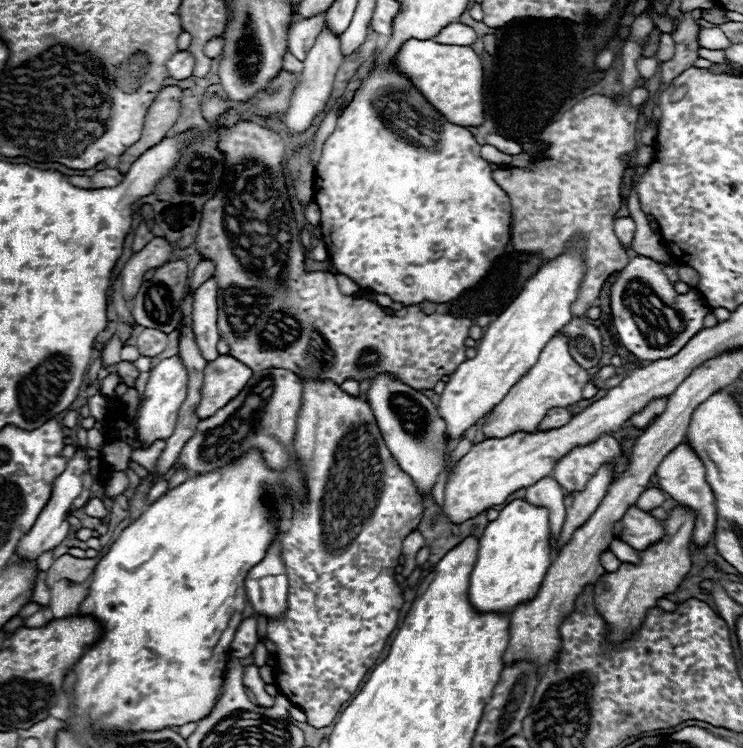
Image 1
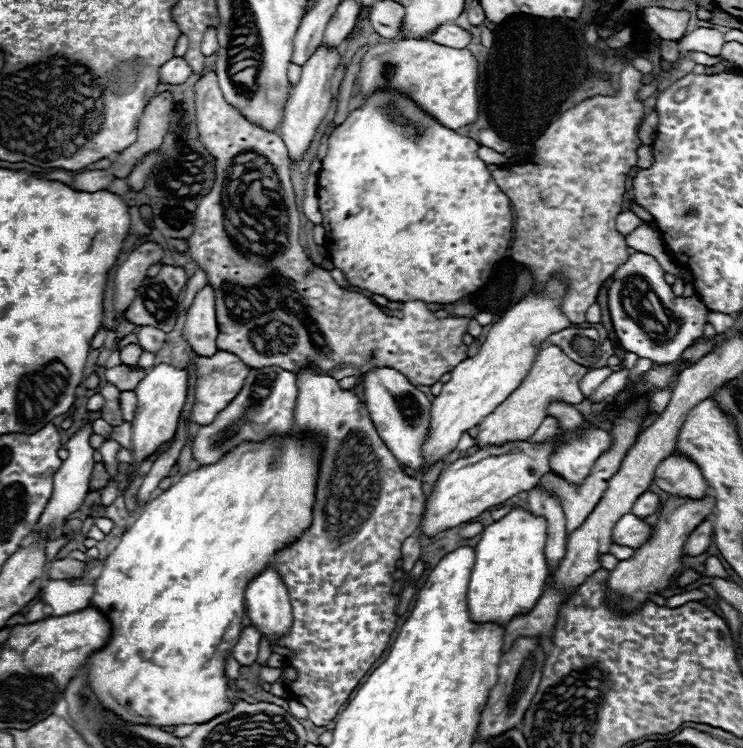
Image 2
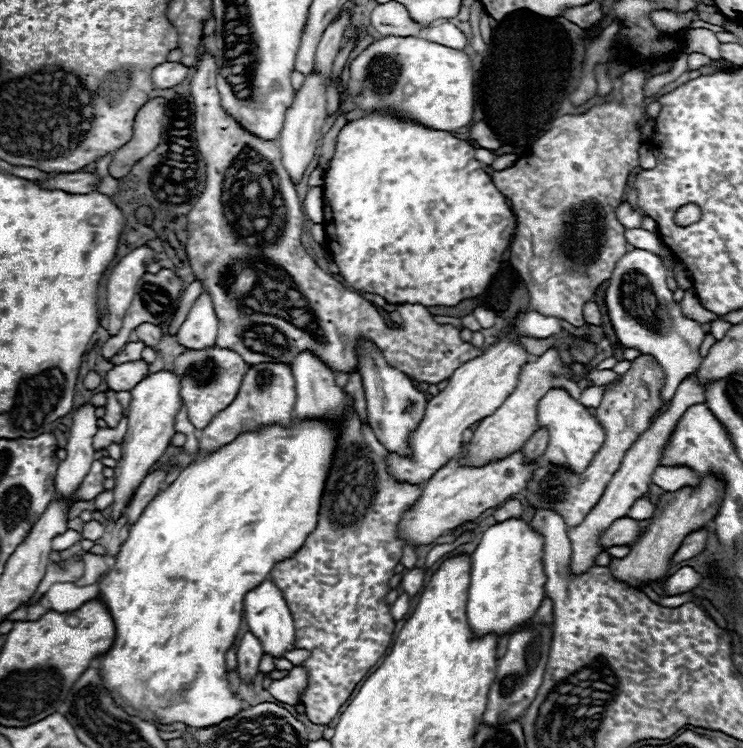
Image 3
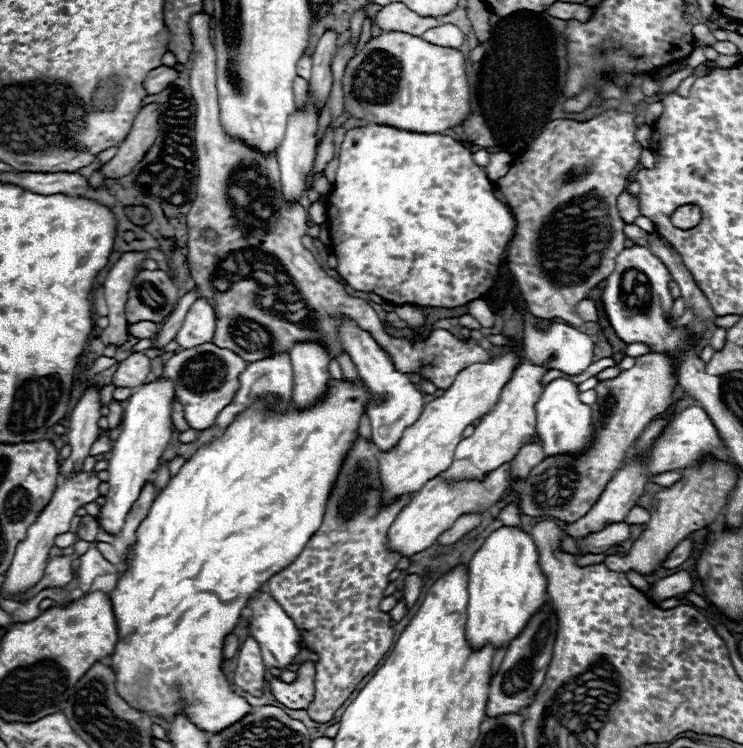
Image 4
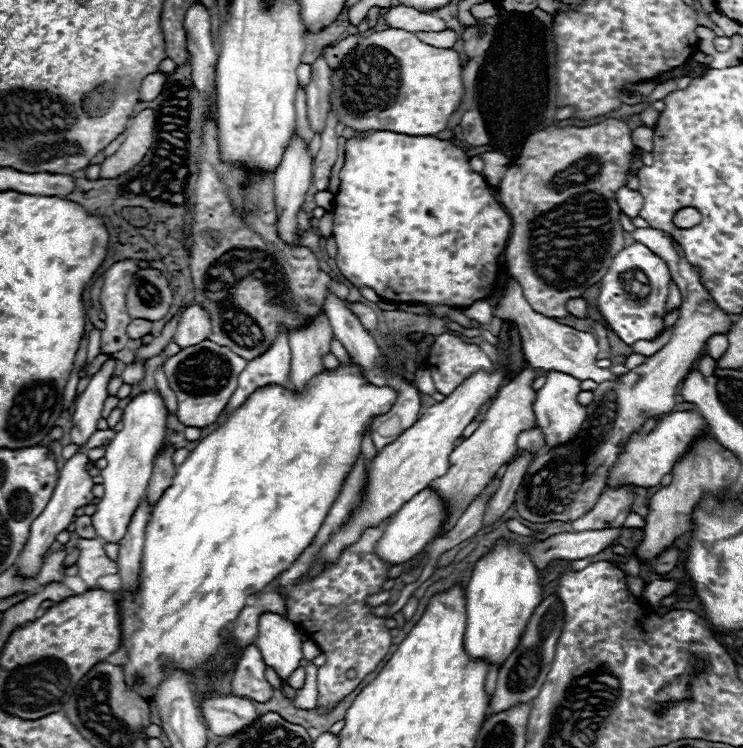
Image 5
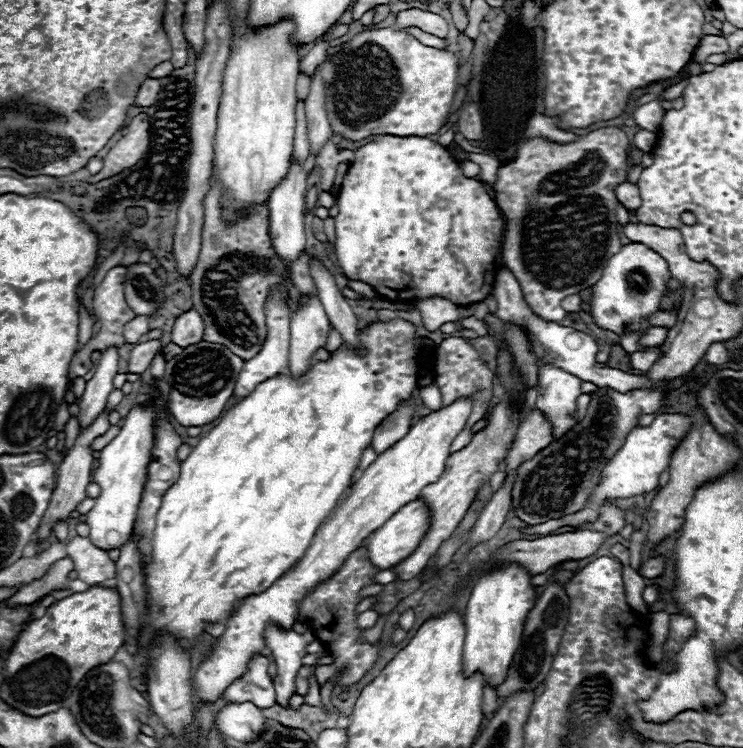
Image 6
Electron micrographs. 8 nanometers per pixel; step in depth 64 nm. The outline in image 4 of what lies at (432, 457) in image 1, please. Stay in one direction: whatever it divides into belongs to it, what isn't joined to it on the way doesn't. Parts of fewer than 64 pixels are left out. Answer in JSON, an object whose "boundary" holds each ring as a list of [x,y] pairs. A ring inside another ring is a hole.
{"boundary":[[[350,318],[342,320],[338,328],[338,338],[344,350],[350,354],[352,362],[356,364],[360,378],[364,380],[364,384],[368,384],[368,390],[378,400],[376,406],[368,408],[368,418],[372,424],[372,440],[380,450],[388,450],[398,444],[404,428],[412,426],[420,418],[422,408],[424,408],[422,392],[416,388],[416,384],[406,374],[394,368],[394,364],[390,362],[386,352],[380,348],[380,344],[366,330],[358,328],[354,320]]]}

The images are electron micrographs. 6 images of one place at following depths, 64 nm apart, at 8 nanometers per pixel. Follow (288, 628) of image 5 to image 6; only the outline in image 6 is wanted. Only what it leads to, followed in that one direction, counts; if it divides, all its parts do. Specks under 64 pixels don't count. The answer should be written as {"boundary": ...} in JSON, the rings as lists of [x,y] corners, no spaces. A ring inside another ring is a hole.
{"boundary":[[[274,626],[266,628],[266,650],[274,654],[276,660],[276,702],[286,708],[290,706],[290,696],[296,694],[296,676],[306,656],[306,646],[314,640],[312,632],[298,634],[294,630],[280,630]]]}

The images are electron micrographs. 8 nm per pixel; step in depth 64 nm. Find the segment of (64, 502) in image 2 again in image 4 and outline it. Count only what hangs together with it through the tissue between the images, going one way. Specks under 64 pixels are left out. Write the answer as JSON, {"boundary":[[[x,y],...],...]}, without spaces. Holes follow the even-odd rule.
{"boundary":[[[90,384],[90,388],[82,394],[78,404],[72,408],[70,414],[70,428],[68,428],[68,446],[72,448],[70,458],[62,460],[60,476],[68,476],[72,468],[82,470],[82,462],[90,456],[90,446],[98,434],[98,420],[100,420],[100,388],[98,384]]]}

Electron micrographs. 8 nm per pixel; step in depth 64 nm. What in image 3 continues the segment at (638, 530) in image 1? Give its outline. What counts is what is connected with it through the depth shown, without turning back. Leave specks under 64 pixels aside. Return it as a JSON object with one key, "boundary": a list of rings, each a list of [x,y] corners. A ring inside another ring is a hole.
{"boundary":[[[622,518],[616,520],[602,536],[600,536],[600,544],[602,548],[610,548],[610,546],[624,546],[624,544],[634,544],[638,540],[638,522],[630,520],[630,518]]]}

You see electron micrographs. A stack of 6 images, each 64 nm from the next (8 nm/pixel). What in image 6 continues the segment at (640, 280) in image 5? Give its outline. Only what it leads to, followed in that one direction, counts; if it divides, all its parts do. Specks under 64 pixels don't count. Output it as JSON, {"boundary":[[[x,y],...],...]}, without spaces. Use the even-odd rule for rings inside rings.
{"boundary":[[[630,242],[622,246],[620,252],[608,260],[602,278],[592,286],[590,316],[600,328],[616,334],[620,334],[622,328],[628,326],[628,332],[620,339],[623,349],[628,354],[632,354],[636,352],[636,342],[640,334],[644,334],[650,328],[650,324],[642,316],[658,312],[668,282],[670,282],[670,272],[666,260],[646,244]]]}

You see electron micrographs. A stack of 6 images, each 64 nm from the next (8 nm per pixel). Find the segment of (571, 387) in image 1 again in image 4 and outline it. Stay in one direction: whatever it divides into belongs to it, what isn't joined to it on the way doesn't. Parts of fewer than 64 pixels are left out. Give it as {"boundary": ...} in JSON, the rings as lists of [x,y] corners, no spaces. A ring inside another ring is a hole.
{"boundary":[[[520,364],[510,382],[506,384],[506,388],[502,390],[494,410],[490,410],[488,414],[484,414],[480,418],[480,422],[476,424],[476,430],[470,438],[464,438],[456,452],[454,452],[454,460],[452,466],[444,472],[446,480],[482,480],[488,472],[496,470],[498,466],[502,466],[504,462],[510,462],[516,452],[526,444],[524,440],[532,434],[536,434],[536,412],[534,412],[534,404],[540,398],[540,392],[544,390],[544,386],[540,384],[540,378],[548,372],[548,368],[544,366],[534,366],[534,364]]]}

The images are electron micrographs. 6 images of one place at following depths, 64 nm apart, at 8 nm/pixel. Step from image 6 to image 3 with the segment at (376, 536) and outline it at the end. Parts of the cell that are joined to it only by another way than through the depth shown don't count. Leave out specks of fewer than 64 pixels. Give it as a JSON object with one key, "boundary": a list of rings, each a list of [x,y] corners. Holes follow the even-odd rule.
{"boundary":[[[514,452],[512,456],[492,462],[484,468],[460,468],[458,462],[452,460],[422,486],[418,502],[408,512],[404,512],[398,524],[398,536],[404,540],[404,544],[416,548],[422,544],[432,544],[444,532],[456,528],[462,522],[478,518],[488,508],[496,508],[510,496],[522,492],[538,466],[540,462],[524,466],[520,452]]]}

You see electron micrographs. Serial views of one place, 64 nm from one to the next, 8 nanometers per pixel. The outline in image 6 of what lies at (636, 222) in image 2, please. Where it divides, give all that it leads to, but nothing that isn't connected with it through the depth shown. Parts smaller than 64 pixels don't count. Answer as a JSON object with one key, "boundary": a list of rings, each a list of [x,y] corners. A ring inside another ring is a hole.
{"boundary":[[[622,182],[614,188],[614,194],[616,198],[628,208],[628,210],[636,210],[640,204],[642,204],[642,198],[640,198],[640,190],[638,190],[638,184],[632,184],[632,182]]]}

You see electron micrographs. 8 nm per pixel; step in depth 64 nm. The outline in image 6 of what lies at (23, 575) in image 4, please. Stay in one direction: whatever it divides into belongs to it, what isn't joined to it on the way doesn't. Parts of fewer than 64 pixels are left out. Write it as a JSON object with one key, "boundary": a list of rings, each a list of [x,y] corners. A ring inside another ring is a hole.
{"boundary":[[[104,408],[104,410],[96,416],[96,420],[94,420],[86,430],[82,430],[82,432],[78,434],[76,444],[74,444],[74,446],[68,450],[68,454],[64,456],[64,460],[62,460],[62,464],[60,464],[60,470],[58,470],[58,480],[56,480],[56,488],[54,488],[52,500],[50,500],[48,510],[46,510],[46,514],[44,514],[44,518],[42,518],[42,524],[40,524],[40,528],[38,528],[38,536],[40,536],[40,538],[48,538],[50,532],[52,532],[52,528],[54,528],[54,524],[56,524],[56,520],[68,520],[68,518],[70,518],[70,512],[76,510],[76,506],[86,498],[86,486],[88,486],[90,480],[92,480],[92,478],[90,478],[90,466],[92,466],[92,460],[94,460],[90,444],[92,444],[94,438],[104,436],[104,434],[108,432],[108,428],[110,428],[108,414],[110,414],[110,412]]]}

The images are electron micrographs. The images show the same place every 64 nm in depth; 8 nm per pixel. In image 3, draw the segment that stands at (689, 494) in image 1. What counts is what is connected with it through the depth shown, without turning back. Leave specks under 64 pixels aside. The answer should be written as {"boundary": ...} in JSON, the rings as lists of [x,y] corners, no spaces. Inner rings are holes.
{"boundary":[[[658,466],[652,474],[652,482],[662,490],[676,490],[682,486],[696,486],[698,474],[686,466]],[[704,528],[688,534],[688,536],[684,538],[684,542],[680,544],[680,548],[676,550],[676,554],[672,556],[672,564],[684,562],[684,560],[700,554],[700,552],[704,550],[704,544],[706,544],[706,532],[704,532]]]}

